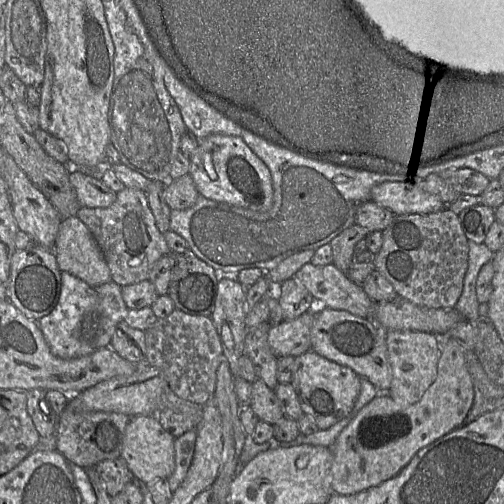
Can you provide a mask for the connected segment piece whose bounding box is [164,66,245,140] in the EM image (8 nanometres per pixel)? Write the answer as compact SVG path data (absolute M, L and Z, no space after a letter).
M166 66L164 84L177 104L185 126L199 140L212 134L237 136L235 133L242 134L245 129L203 100L178 78L170 66Z

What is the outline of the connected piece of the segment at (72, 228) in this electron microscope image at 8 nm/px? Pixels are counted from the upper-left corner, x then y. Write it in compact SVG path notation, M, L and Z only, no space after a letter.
M76 216L62 219L54 244L57 265L92 287L112 281L104 255L89 228Z

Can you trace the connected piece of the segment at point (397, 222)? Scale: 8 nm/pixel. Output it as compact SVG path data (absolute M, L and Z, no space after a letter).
M448 208L431 214L405 214L394 216L389 226L382 231L383 243L374 255L375 270L393 286L398 297L414 305L430 309L452 309L457 304L468 268L468 239L461 227L458 215Z

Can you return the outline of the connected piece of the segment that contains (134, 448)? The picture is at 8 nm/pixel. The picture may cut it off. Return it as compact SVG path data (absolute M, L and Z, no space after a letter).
M139 415L128 422L122 443L121 459L135 481L148 485L159 479L168 479L175 470L174 437L159 423L156 416Z

